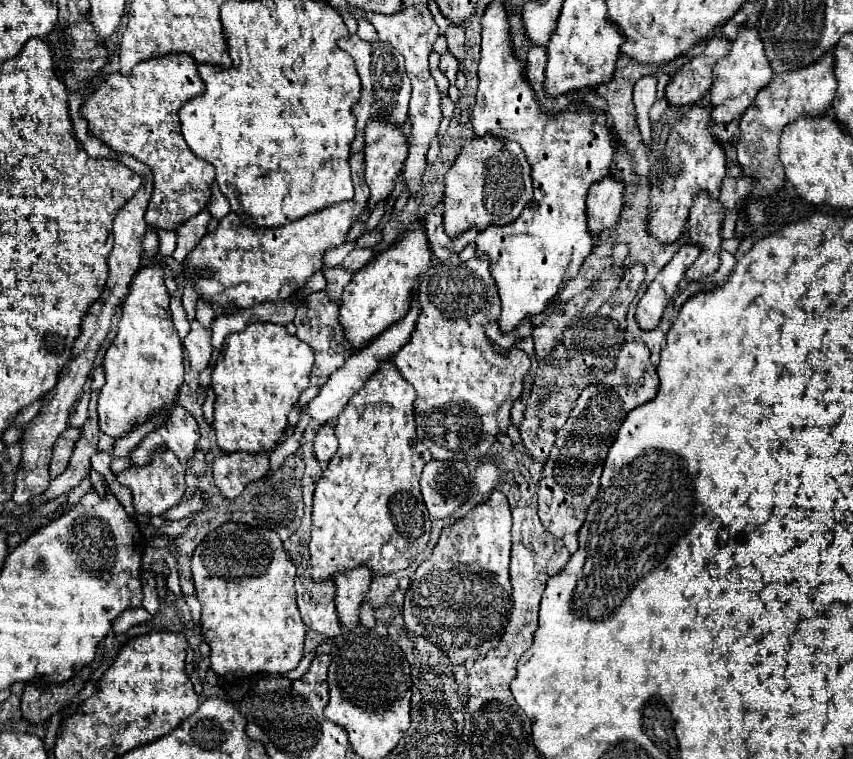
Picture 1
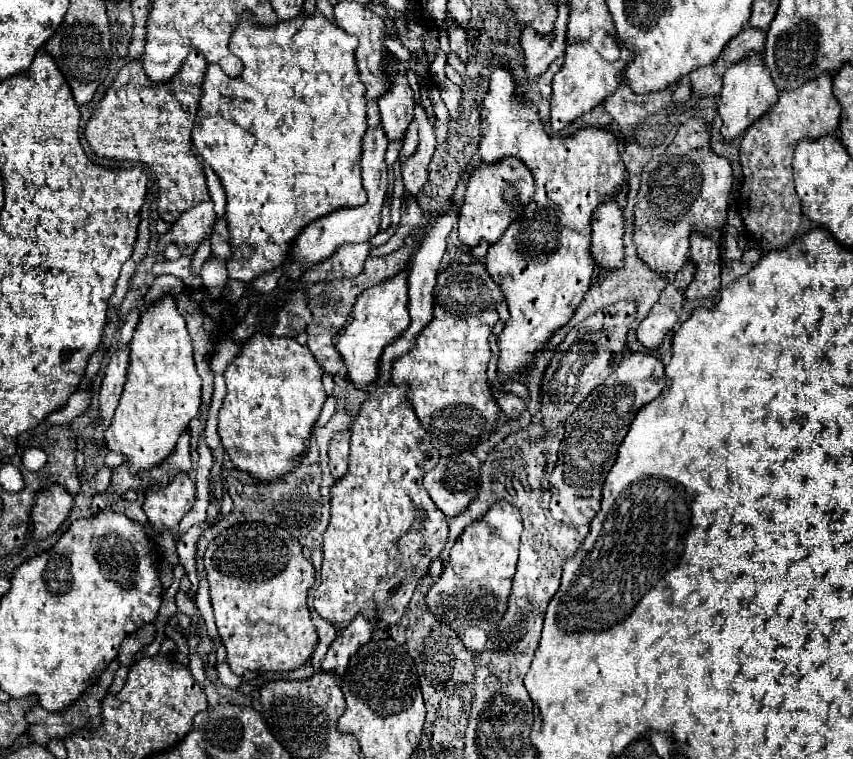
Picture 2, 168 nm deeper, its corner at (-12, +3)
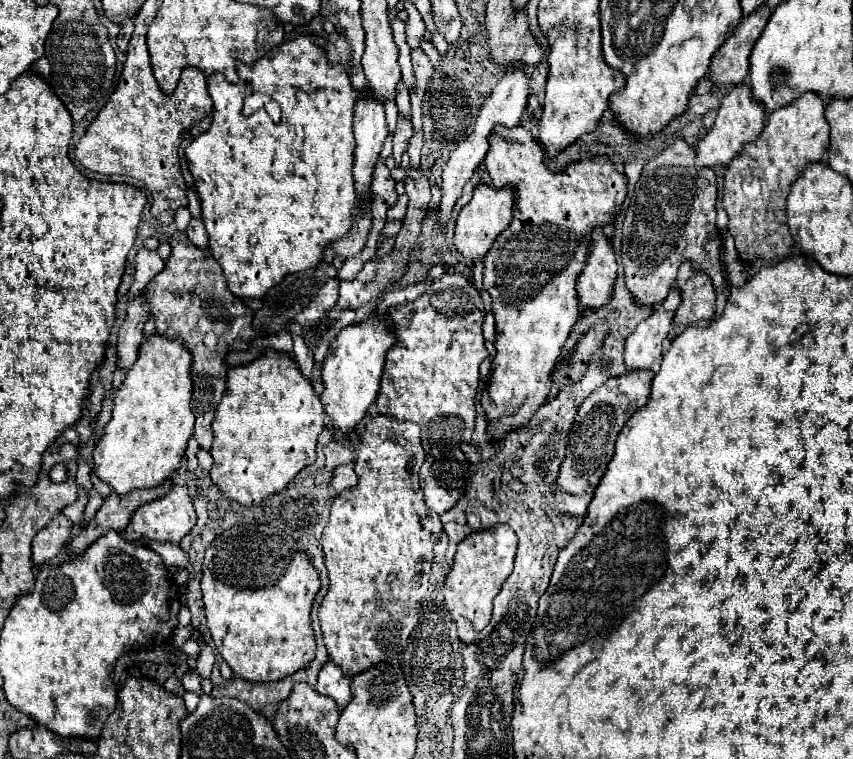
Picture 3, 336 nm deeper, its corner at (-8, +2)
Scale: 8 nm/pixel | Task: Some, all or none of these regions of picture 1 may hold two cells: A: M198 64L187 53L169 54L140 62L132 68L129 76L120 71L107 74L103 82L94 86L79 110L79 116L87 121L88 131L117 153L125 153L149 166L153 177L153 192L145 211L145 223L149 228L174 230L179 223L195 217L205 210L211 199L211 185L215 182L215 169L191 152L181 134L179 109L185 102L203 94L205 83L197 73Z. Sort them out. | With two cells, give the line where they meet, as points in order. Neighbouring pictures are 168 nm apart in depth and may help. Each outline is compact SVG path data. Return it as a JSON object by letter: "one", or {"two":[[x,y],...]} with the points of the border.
{"A":"one"}

